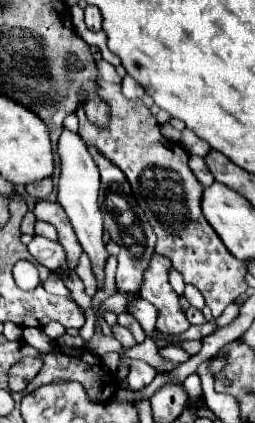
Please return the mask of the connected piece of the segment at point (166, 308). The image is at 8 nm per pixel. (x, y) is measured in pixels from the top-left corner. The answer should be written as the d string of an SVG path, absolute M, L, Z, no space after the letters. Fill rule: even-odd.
M154 254L148 268L142 272L142 284L138 290L138 298L148 300L158 308L156 330L168 334L180 334L190 328L190 322L180 308L180 296L170 288L168 282L170 260Z

